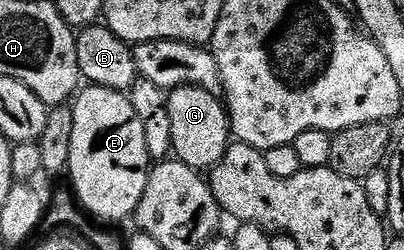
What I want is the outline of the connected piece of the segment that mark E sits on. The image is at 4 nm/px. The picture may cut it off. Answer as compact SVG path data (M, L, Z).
M87 85L74 96L74 103L75 108L71 111L71 148L67 151L73 194L82 210L96 220L108 219L111 223L118 219L130 220L141 201L141 193L145 193L147 177L153 166L149 149L145 149L145 129L124 92Z

